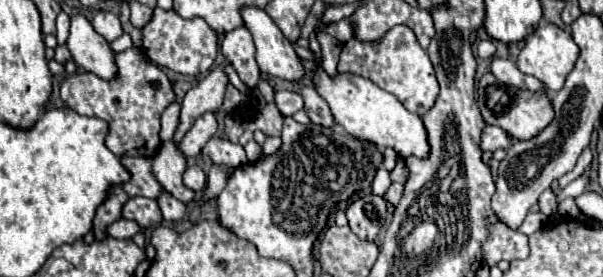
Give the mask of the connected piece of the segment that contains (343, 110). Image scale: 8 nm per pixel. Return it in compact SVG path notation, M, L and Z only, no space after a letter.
M317 70L313 84L331 106L335 122L351 136L369 140L371 144L377 144L377 148L393 148L403 158L417 156L419 160L425 160L425 156L429 156L429 140L421 116L409 112L393 94L381 90L371 80L351 74L337 74L335 78L329 78L323 70Z

